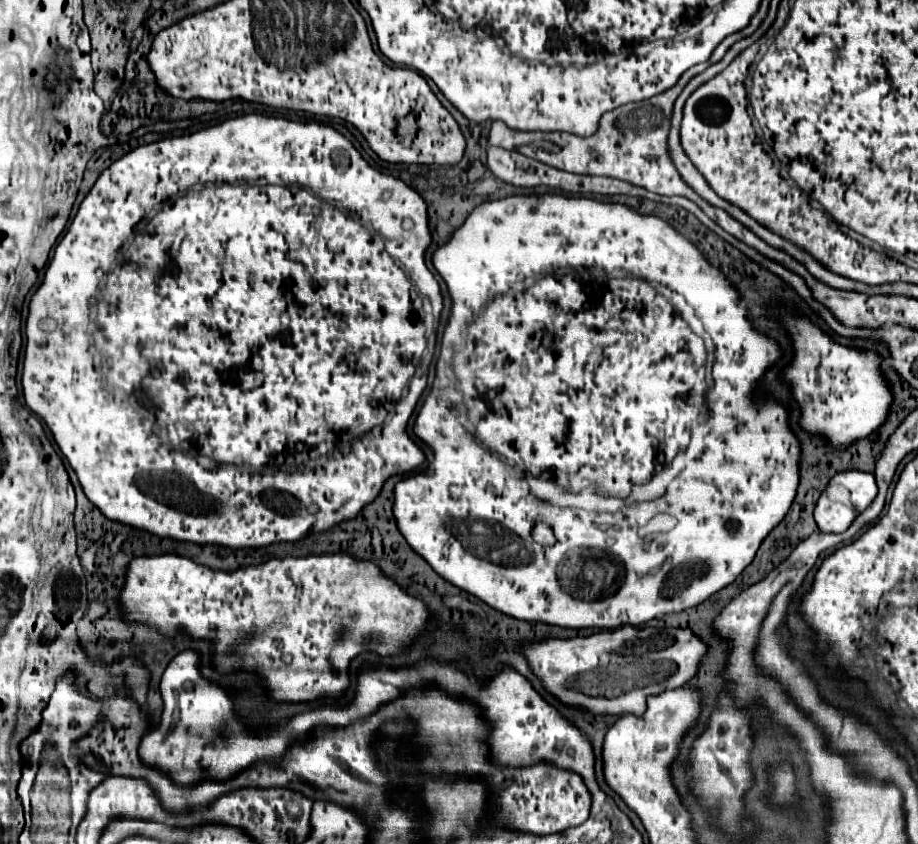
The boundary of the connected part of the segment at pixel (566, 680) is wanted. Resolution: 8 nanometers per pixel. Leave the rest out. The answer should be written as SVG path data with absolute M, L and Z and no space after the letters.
M619 627L613 631L593 633L589 637L575 639L557 639L557 641L541 641L541 645L529 645L525 649L527 661L533 673L543 681L543 687L553 693L557 699L569 705L585 707L593 715L641 715L645 711L645 699L649 695L663 693L665 689L683 687L691 681L703 657L707 655L709 645L701 641L691 629L657 629L657 627Z

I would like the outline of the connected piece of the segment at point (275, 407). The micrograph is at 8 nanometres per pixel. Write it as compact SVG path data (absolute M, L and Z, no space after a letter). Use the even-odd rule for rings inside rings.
M251 113L251 114L244 114L244 115L240 115L240 116L236 116L236 117L233 117L233 118L229 118L229 119L227 119L227 120L225 120L225 121L223 121L223 123L219 123L219 125L213 125L213 127L207 127L207 129L201 129L201 131L195 131L195 133L189 133L189 135L181 135L181 137L167 137L167 139L161 139L161 141L155 141L155 143L149 143L149 145L141 145L141 147L137 147L137 149L133 149L133 151L129 151L129 153L125 153L125 155L123 155L123 157L119 157L119 159L117 159L117 161L115 161L115 163L113 163L113 165L111 165L111 167L107 167L107 169L105 169L105 171L103 171L103 173L101 173L101 175L99 175L99 179L97 179L97 181L95 181L95 185L93 185L93 187L91 187L91 189L89 189L89 193L87 193L87 195L85 195L85 199L83 199L83 203L81 203L81 205L79 205L79 211L77 211L77 215L75 215L75 219L73 219L73 221L71 221L71 225L69 225L69 229L67 229L67 233L65 233L65 237L63 237L63 239L61 239L61 241L59 241L59 245L57 245L57 249L55 249L55 253L53 253L53 259L51 259L51 261L49 261L49 267L47 267L47 271L45 271L45 277L43 277L43 283L41 283L41 285L39 285L39 287L37 287L37 291L35 291L35 295L33 295L33 297L31 297L31 305L29 305L29 317L27 317L27 349L25 349L25 369L23 369L23 393L25 393L25 403L26 403L26 406L27 406L27 407L28 407L28 408L29 408L29 409L30 409L30 410L31 410L31 411L32 411L32 412L33 412L33 413L34 413L34 414L35 414L35 415L37 415L37 416L38 416L38 417L41 417L41 420L42 420L42 421L43 421L43 422L44 422L44 423L45 423L45 424L46 424L46 425L47 425L47 427L48 427L48 428L49 428L49 429L50 429L50 431L51 431L51 433L53 433L53 437L55 437L55 441L57 441L57 445L59 445L59 449L61 449L61 453L63 453L63 455L65 455L65 457L67 457L67 461L69 461L69 465L71 465L71 467L73 467L73 471L75 471L75 473L77 473L77 477L79 477L79 483L81 483L81 487L83 487L83 493L85 493L85 495L87 495L87 499L89 499L89 501L91 501L91 503L93 503L93 505L95 505L95 507L97 507L97 509L99 509L99 511L101 511L101 513L103 513L103 515L105 515L105 517L107 517L107 519L111 519L111 521L119 521L119 523L125 523L125 525L129 525L129 527L135 527L135 529L143 529L143 531L147 531L147 533L153 533L153 535L157 535L157 537L169 537L169 539L175 539L175 541L189 541L189 543L197 543L197 545L207 545L207 543L213 543L213 545L223 545L223 547L229 547L229 549L249 549L249 547L267 547L267 545L273 545L273 543L281 543L281 541L299 541L299 539L301 539L301 537L303 537L303 535L307 535L307 533L323 533L323 531L329 531L329 529L331 529L331 527L335 527L335 525L339 525L339 523L343 523L343 521L349 521L349 519L355 519L355 517L357 517L357 515L359 515L359 513L361 513L361 511L363 511L363 507L367 507L367 505L369 505L369 503L373 503L373 501L375 501L375 499L377 499L377 497L379 497L379 493L381 493L381 489L383 489L383 485L385 485L385 481L387 481L387 479L389 479L389 477L393 477L393 475L403 475L403 473L409 473L409 471L413 471L413 469L417 469L417 467L419 467L419 465L421 465L421 463L423 463L423 461L425 461L425 453L423 453L423 449L421 449L421 447L419 447L419 445L417 445L417 443L415 443L415 441L413 441L413 439L411 439L411 437L409 437L409 435L407 435L407 423L409 423L409 417L411 417L411 413L413 413L413 411L415 411L415 405L417 405L417 401L419 401L419 397L421 397L421 393L423 393L423 391L425 391L425 387L427 387L427 357L425 357L425 361L423 361L423 367L421 367L421 369L419 369L419 365L421 365L421 355L423 355L423 351L425 351L425 347L428 347L428 346L429 346L429 345L430 345L430 347L431 347L431 348L432 348L432 347L433 347L433 345L436 345L436 338L433 338L433 337L436 337L436 335L437 335L437 332L436 332L436 331L437 331L437 328L438 328L438 319L439 319L439 316L437 316L437 317L435 317L435 315L436 315L436 314L438 314L438 311L441 311L441 310L442 310L442 309L443 309L443 295L441 295L441 287L439 287L439 283L437 283L437 279L435 279L435 275L433 275L433 273L431 273L431 271L429 271L429 269L427 269L427 265L425 265L425 251L427 251L427 247L429 247L429 245L431 245L431 241L433 241L433 237L431 237L431 229L429 229L429 213L427 213L427 203L425 203L425 199L423 199L423 197L421 197L421 195L419 195L419 193L417 193L417 191L415 191L415 189L413 189L413 187L409 187L409 185L407 185L407 183L405 183L405 181L401 181L401 179L399 179L399 177L393 177L393 175L387 175L387 173L381 173L381 171L377 171L377 169L375 169L375 167L371 167L371 165L369 165L369 163L367 163L367 161L365 161L365 159L363 159L363 157L361 157L361 153L359 153L359 151L357 151L357 149L355 149L355 147L353 147L353 143L351 143L351 141L349 141L349 139L347 139L347 137L345 137L345 135L343 135L343 133L339 133L339 131L337 131L337 129L333 129L333 127L329 127L329 125L321 125L321 123L297 123L297 121L287 121L287 119L285 119L285 118L281 118L281 117L274 117L274 116L270 116L270 117L269 117L269 116L267 116L267 115L263 115L263 114L259 114L259 113ZM260 179L262 179L262 180L263 180L263 182L266 182L266 183L267 183L267 185L255 185L255 184L256 184L256 183L257 183L257 182L258 182L258 181L259 181L259 180L260 180ZM205 181L238 181L238 183L221 183L221 185L213 185L213 183L205 183ZM155 205L159 205L159 211L157 211L157 215L155 215L155 217L153 217L153 219L145 219L145 213L149 213L149 209L151 209L151 207L153 207L153 209L155 209ZM355 213L361 213L361 217L367 217L367 221L369 221L369 223L371 223L371 225L373 225L373 227L371 227L371 225L367 225L367 223L363 223L363 221L361 221L361 219L359 219L359 217L357 217L357 215L355 215ZM103 275L105 275L105 283L107 283L107 285L105 285L105 287L103 287L103 289L99 289L99 297L97 297L97 299L95 299L95 295L97 295L97 285L99 285L99 281L101 281L101 279L103 279ZM424 297L427 297L427 298L428 298L428 299L429 299L429 300L430 300L430 297L431 297L431 303L432 303L432 306L433 306L433 310L434 310L434 314L433 314L433 313L428 313L428 312L429 312L429 311L426 311L426 310L424 310L424 311L423 311L423 298L424 298ZM95 301L99 301L99 303L97 303L97 309L99 309L99 311L97 311L97 321L89 321L89 307L91 307L91 305L93 305L93 303L95 303ZM391 405L393 405L393 407L395 407L395 405L397 405L397 411L395 411L395 415L393 415L393 419L391 419L391 423L389 423L389 425L385 425L385 427L383 427L383 423L385 423L385 419L387 419L387 415L389 415L389 411L391 411ZM375 427L381 427L381 429L377 429L377 431L379 431L379 435L367 435L367 433L369 433L369 431L373 431L373 429L375 429ZM283 469L285 469L285 471L289 471L289 469L303 469L303 473L305 473L305 477L303 477L303 479L281 479L281 471L283 471Z

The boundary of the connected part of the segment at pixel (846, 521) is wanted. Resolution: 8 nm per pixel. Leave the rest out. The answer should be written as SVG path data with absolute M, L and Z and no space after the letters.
M843 471L837 473L827 489L821 493L817 507L815 507L815 521L819 525L821 531L827 533L843 533L851 527L851 523L855 521L855 517L865 511L867 507L871 507L871 503L877 497L877 483L875 483L875 475L873 473L865 473L865 471Z

